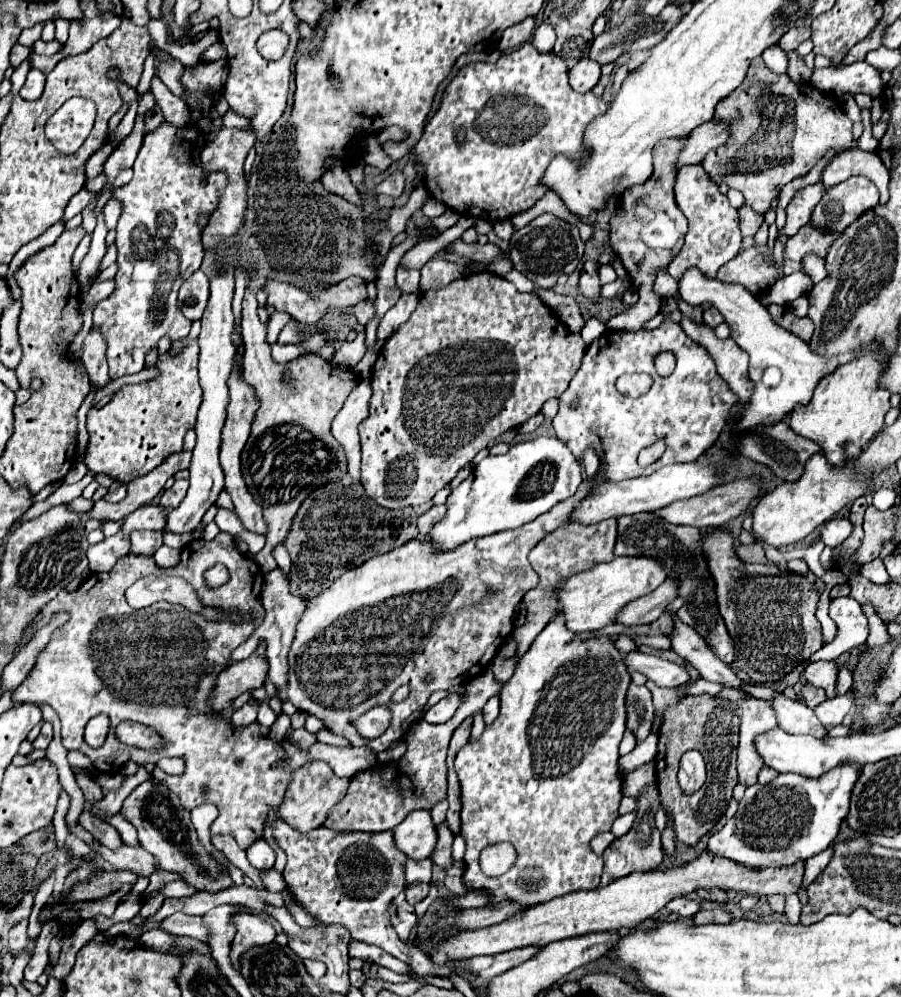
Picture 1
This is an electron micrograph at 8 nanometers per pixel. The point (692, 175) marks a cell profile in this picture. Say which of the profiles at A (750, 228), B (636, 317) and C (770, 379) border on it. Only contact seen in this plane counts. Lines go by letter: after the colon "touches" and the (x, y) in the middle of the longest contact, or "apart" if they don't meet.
A: touches (739, 223)
B: touches (683, 214)
C: touches (699, 270)

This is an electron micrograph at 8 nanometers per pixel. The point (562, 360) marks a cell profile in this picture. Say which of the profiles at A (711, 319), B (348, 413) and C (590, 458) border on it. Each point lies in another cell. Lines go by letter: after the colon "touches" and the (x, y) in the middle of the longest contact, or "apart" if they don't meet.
A: apart
B: touches (358, 430)
C: apart

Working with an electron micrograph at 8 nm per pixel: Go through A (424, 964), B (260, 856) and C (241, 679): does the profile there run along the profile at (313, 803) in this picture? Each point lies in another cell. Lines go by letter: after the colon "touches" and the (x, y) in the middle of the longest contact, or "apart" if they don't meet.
A: touches (294, 827)
B: apart
C: apart

